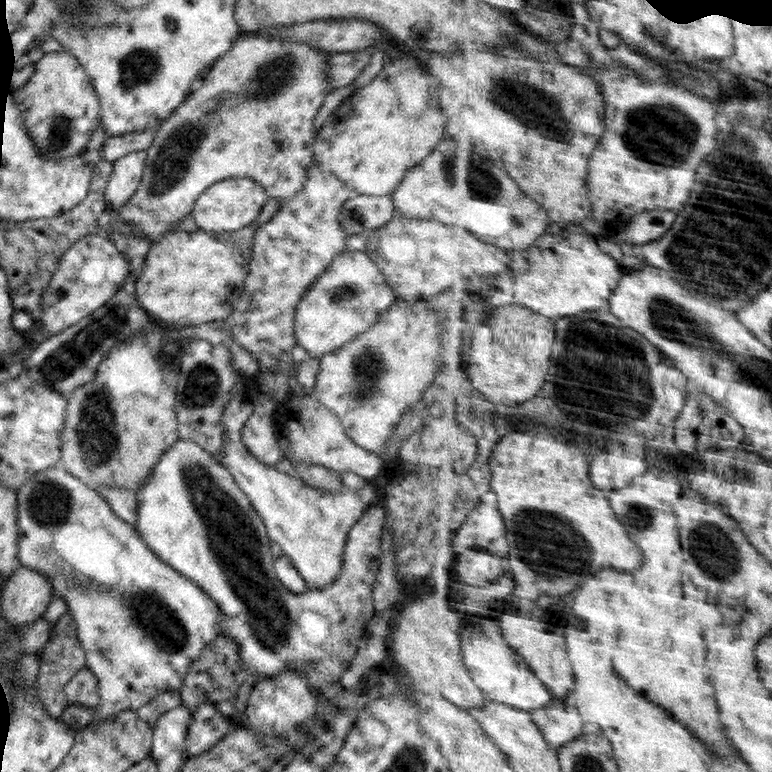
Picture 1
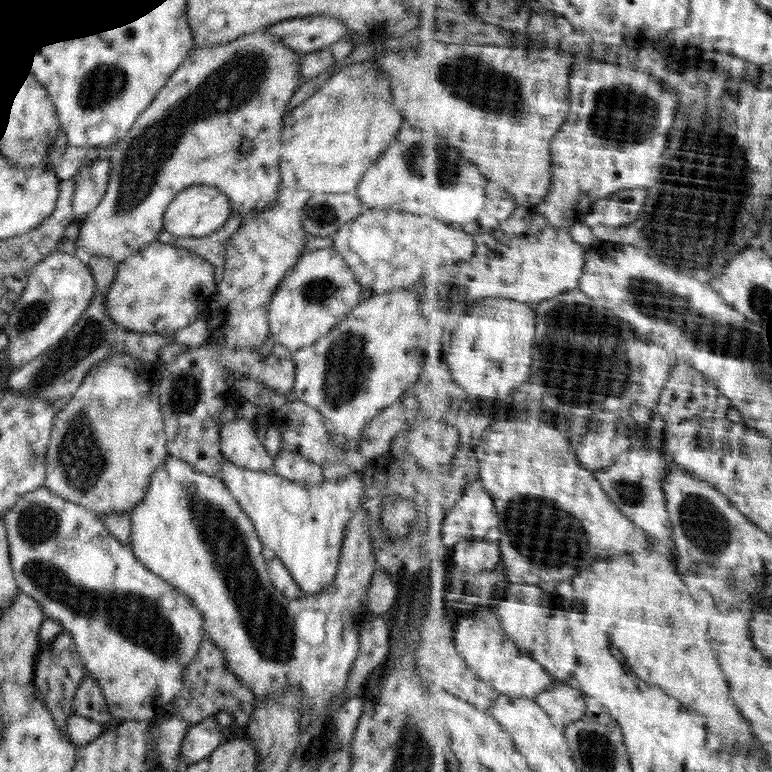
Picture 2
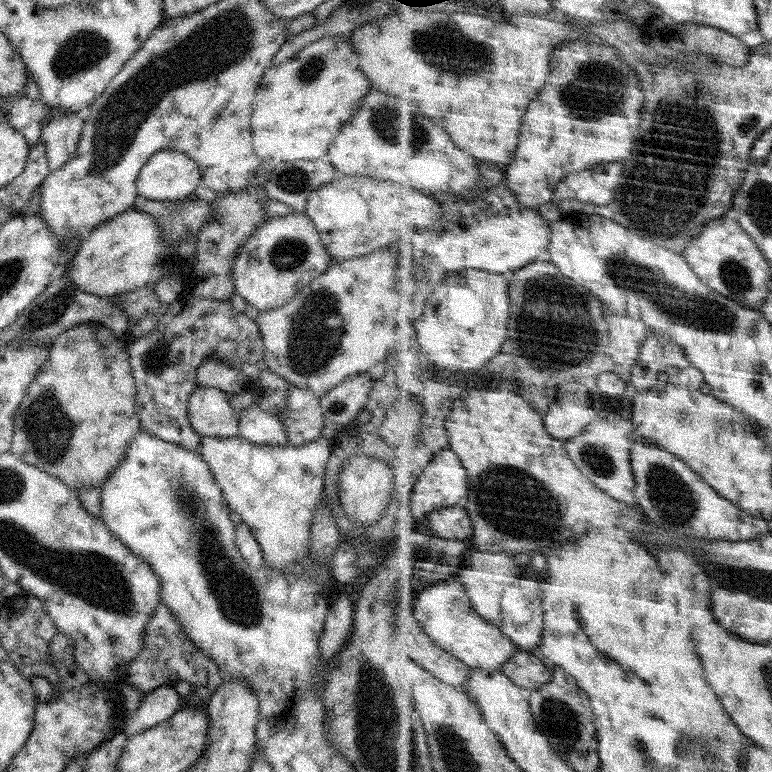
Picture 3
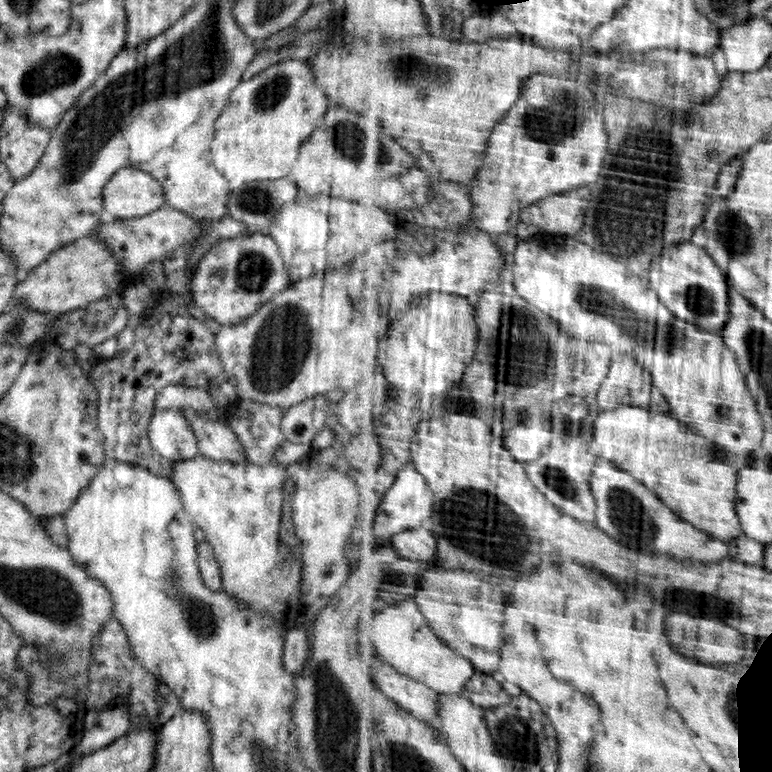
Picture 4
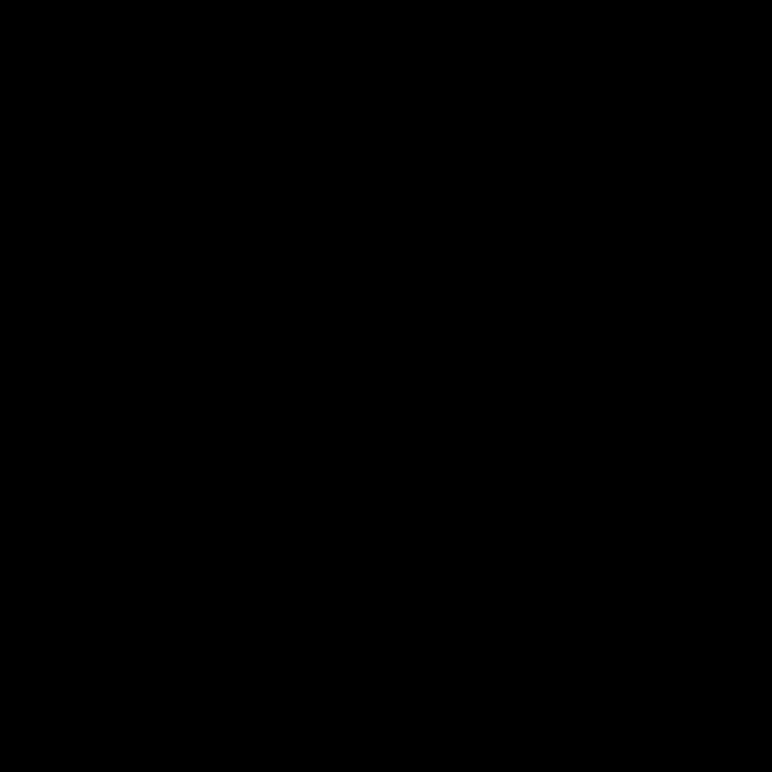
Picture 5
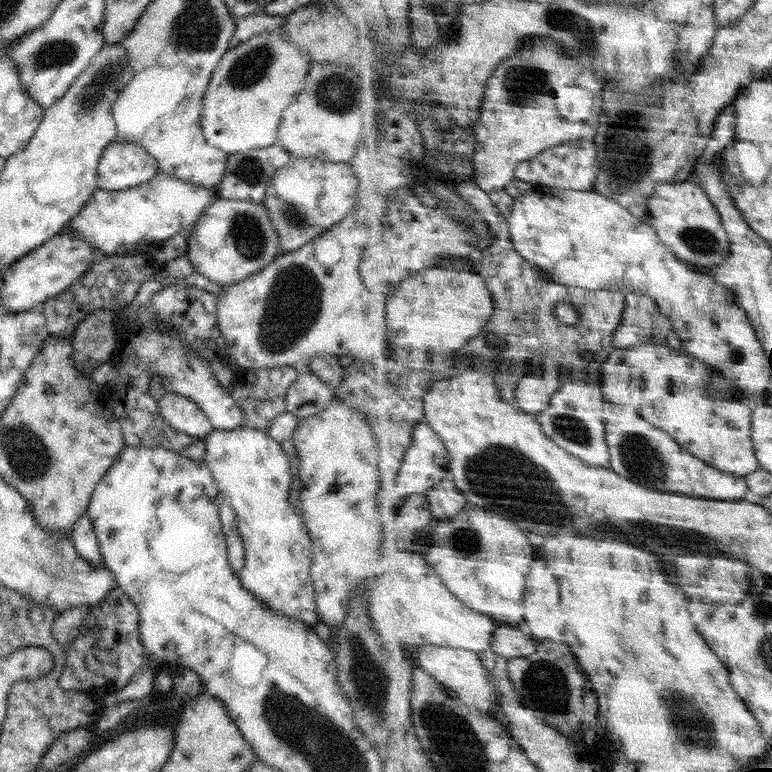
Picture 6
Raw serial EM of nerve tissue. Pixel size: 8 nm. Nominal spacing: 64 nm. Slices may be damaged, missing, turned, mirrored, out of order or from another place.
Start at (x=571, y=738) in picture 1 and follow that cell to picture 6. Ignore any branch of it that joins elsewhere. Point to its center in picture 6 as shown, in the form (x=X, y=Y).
(x=510, y=641)

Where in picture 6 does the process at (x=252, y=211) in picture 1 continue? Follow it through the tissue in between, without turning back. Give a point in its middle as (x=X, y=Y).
(x=124, y=167)

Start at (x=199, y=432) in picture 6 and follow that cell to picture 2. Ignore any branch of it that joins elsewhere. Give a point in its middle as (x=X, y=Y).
(x=238, y=441)

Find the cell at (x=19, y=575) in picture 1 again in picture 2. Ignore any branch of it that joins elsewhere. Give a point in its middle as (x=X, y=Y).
(x=35, y=758)

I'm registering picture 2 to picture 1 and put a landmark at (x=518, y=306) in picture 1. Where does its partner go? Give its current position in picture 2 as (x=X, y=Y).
(x=495, y=293)

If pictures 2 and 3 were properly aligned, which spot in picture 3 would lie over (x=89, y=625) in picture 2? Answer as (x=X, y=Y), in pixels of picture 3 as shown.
(x=57, y=587)

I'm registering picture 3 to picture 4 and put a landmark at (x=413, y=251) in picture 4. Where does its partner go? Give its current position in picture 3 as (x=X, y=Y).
(x=447, y=229)

